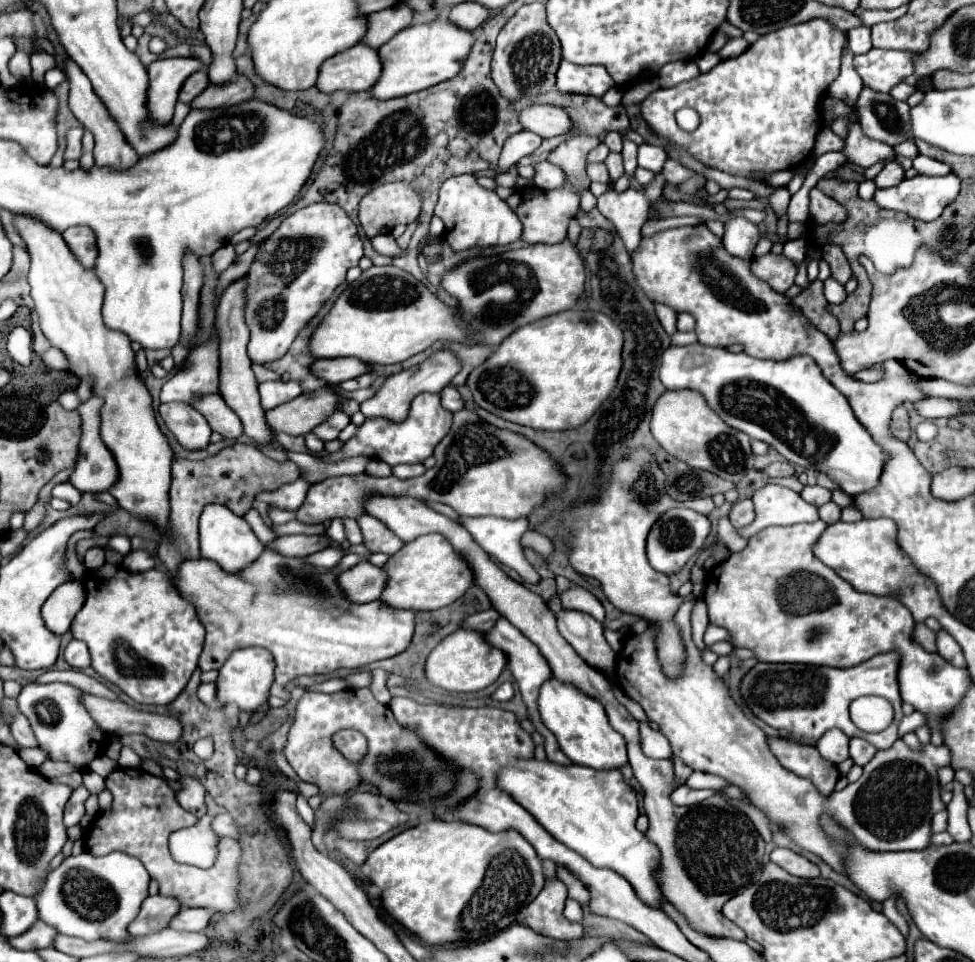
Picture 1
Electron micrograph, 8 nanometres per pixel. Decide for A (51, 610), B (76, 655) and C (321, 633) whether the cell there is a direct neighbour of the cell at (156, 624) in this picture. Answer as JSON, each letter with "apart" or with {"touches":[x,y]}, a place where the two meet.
{"A":{"touches":[82,606]},"B":{"touches":[87,648]},"C":{"touches":[197,616]}}

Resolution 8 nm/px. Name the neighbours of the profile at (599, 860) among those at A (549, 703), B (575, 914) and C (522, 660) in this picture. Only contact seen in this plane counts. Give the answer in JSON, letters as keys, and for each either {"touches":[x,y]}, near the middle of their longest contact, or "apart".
{"A":{"touches":[595,768]},"B":"apart","C":{"touches":[558,763]}}

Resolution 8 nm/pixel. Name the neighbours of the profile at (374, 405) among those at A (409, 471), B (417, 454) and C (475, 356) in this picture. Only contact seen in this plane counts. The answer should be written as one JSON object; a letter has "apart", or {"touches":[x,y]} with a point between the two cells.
{"A":"apart","B":{"touches":[408,410]},"C":{"touches":[460,361]}}

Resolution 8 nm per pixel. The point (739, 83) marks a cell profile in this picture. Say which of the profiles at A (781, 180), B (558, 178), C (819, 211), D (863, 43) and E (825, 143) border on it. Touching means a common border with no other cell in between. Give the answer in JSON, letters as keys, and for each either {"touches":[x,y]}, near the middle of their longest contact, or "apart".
{"A":{"touches":[779,171]},"B":"apart","C":"apart","D":{"touches":[846,39]},"E":{"touches":[815,140]}}

